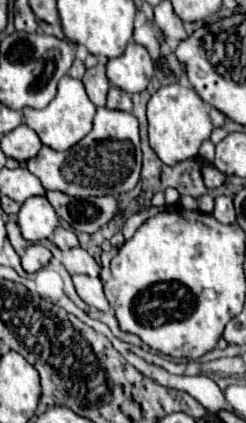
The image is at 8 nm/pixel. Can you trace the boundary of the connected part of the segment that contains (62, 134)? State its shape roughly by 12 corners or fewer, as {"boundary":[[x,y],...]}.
{"boundary":[[60,79],[44,109],[22,109],[24,123],[54,151],[92,129],[96,107],[82,81]]}

